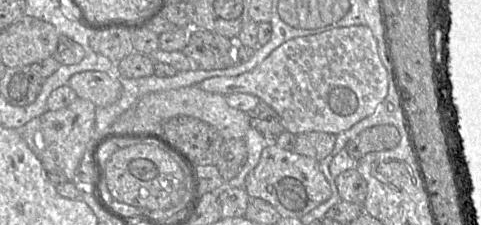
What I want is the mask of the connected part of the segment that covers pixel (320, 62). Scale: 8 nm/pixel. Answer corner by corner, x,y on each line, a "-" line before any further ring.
351,26
335,28
315,35
307,35
290,39
279,47
277,47
260,65
238,76
225,76
225,77
212,77
208,78
201,83
193,86
198,86
202,90
221,95
230,95
233,93
245,93
256,96
260,102
266,103
271,106
281,117
286,131
297,135
304,132
320,131
332,134
339,134
343,131
350,129
362,119
371,115
376,107
384,100
388,92
388,77
390,72
385,69
382,64
379,54
378,46
375,37
371,30
365,26

